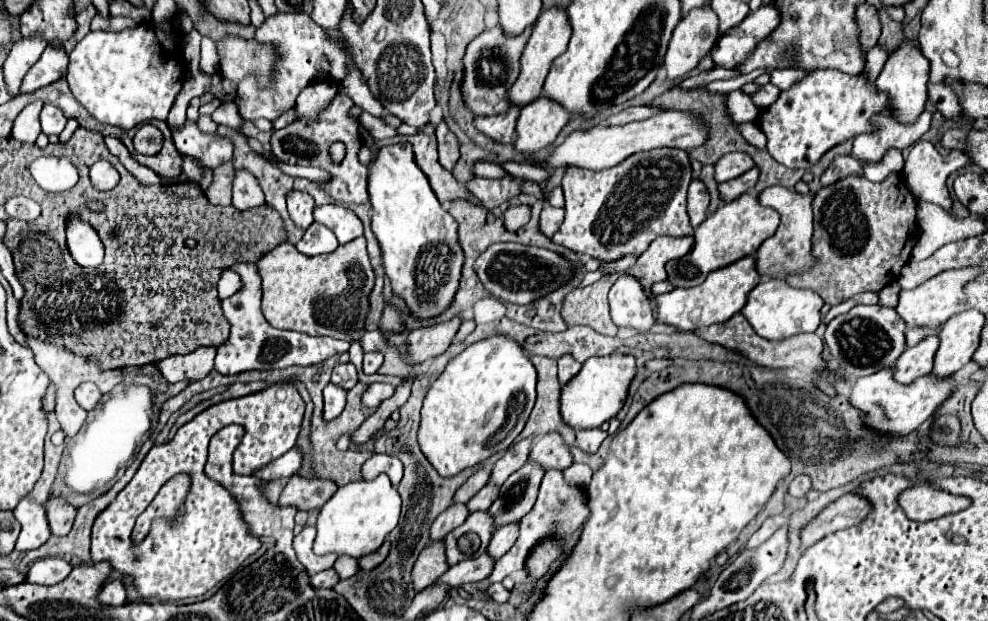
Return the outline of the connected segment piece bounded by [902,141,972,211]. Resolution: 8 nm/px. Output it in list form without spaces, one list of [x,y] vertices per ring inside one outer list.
[[[918,141],[912,147],[912,151],[910,151],[908,159],[906,159],[904,171],[902,171],[902,179],[904,179],[906,187],[914,193],[914,197],[918,201],[928,201],[940,205],[944,210],[949,211],[952,207],[952,200],[946,186],[946,179],[948,179],[950,173],[972,165],[972,159],[964,151],[956,151],[956,149],[946,155],[941,155],[934,151],[927,157],[927,142],[929,141]]]

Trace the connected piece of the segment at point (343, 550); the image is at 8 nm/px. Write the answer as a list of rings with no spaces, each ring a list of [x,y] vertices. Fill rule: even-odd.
[[[378,475],[374,481],[354,481],[342,485],[318,513],[318,535],[314,541],[314,553],[336,553],[356,559],[374,553],[384,543],[384,537],[398,525],[398,517],[400,497],[386,475]]]

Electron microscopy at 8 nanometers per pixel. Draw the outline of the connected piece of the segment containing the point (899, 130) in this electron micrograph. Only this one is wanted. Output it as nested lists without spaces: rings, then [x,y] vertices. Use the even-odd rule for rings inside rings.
[[[924,111],[914,125],[902,125],[886,113],[876,113],[870,121],[872,131],[862,133],[854,139],[852,157],[860,161],[878,161],[890,147],[902,151],[904,147],[918,141],[928,131],[930,123],[932,123],[930,111]]]

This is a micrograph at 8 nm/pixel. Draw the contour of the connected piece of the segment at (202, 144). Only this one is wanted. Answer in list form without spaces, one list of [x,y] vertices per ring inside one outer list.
[[[188,121],[182,131],[172,131],[172,139],[180,153],[198,157],[210,169],[216,169],[218,165],[232,159],[232,143],[218,135],[200,133],[194,121]]]

